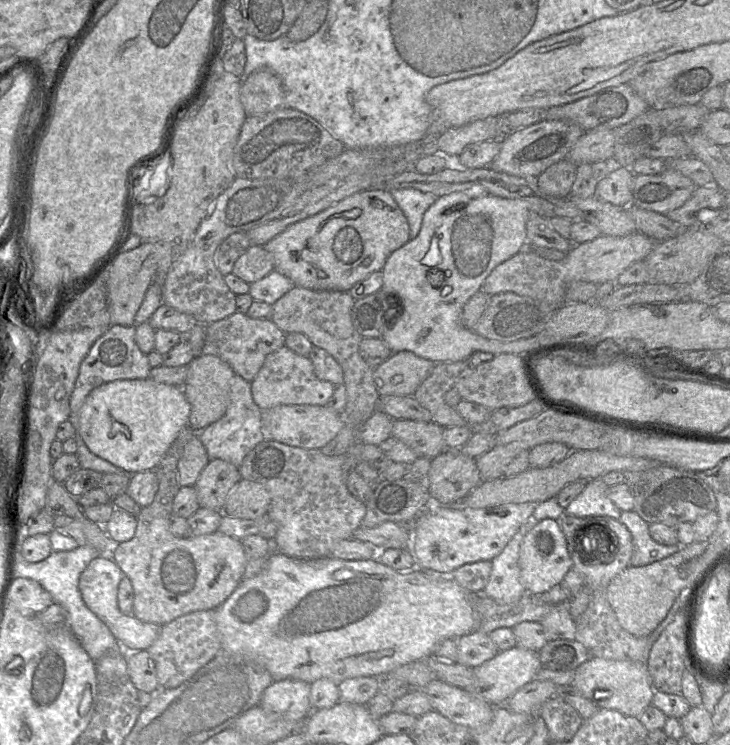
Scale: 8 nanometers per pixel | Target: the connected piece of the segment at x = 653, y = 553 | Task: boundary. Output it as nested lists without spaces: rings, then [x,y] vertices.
[[[622,511],[618,519],[632,536],[633,553],[629,566],[641,567],[660,561],[677,553],[681,546],[662,545],[650,536],[649,523],[645,522],[635,511]]]

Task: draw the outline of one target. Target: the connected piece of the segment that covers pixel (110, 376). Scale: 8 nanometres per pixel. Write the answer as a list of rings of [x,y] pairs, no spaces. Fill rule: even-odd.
[[[111,325],[106,333],[96,340],[80,364],[78,377],[70,396],[70,420],[76,430],[75,441],[84,441],[79,434],[79,413],[85,399],[98,386],[114,380],[144,379],[150,376],[151,366],[146,354],[138,347],[135,340],[136,327]]]

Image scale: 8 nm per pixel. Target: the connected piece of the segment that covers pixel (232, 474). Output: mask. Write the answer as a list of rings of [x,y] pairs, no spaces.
[[[210,460],[194,486],[200,507],[223,511],[227,496],[240,480],[239,469],[233,464]]]

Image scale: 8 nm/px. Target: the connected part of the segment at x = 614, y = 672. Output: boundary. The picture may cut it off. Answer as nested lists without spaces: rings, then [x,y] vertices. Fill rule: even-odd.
[[[591,657],[578,666],[575,669],[574,680],[570,685],[600,709],[616,710],[624,715],[637,718],[649,705],[652,705],[655,692],[646,664],[598,657]]]

